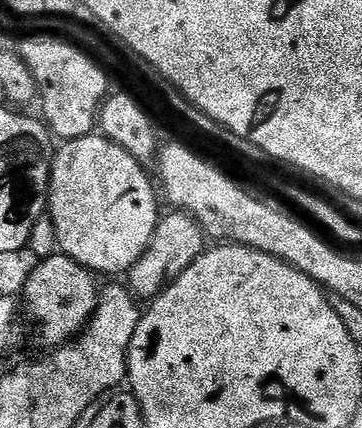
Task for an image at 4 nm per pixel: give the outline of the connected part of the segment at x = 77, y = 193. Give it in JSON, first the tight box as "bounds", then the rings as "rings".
{"bounds":[49,135,159,274],"rings":[[[102,135],[79,137],[62,148],[51,162],[49,194],[49,216],[59,236],[58,248],[92,274],[126,274],[149,247],[159,222],[156,186],[153,181],[151,186],[140,161]]]}

